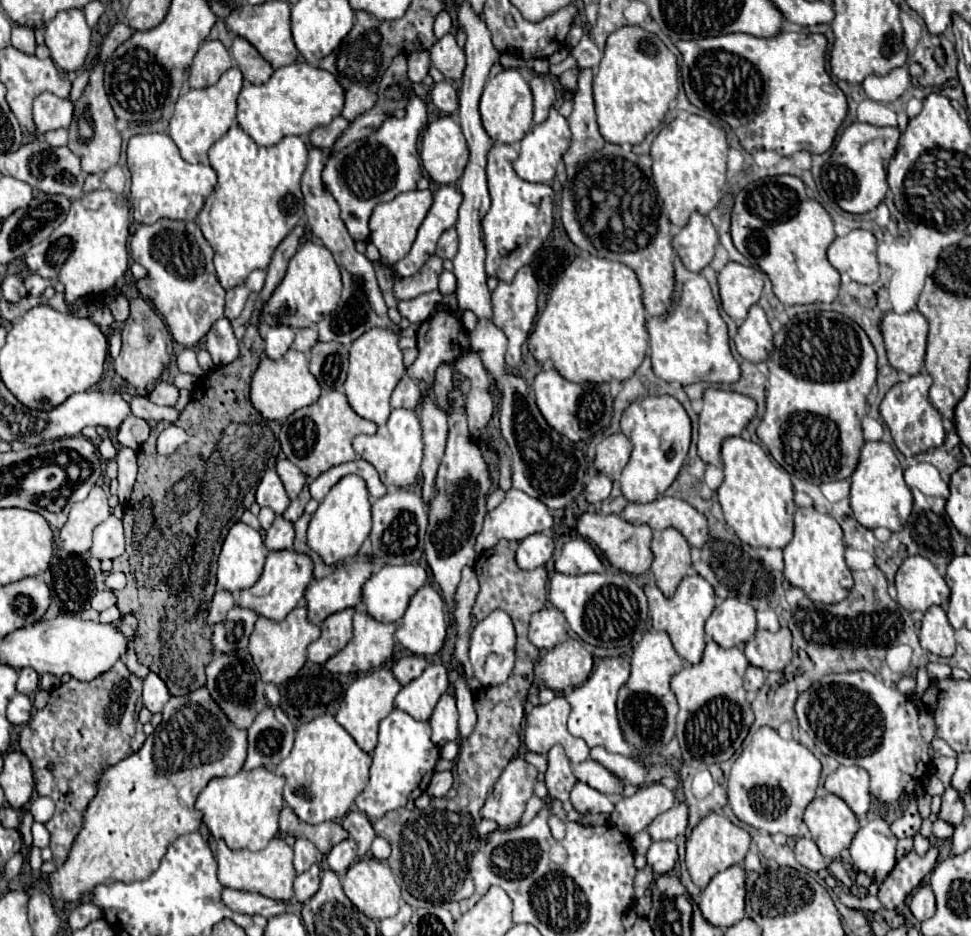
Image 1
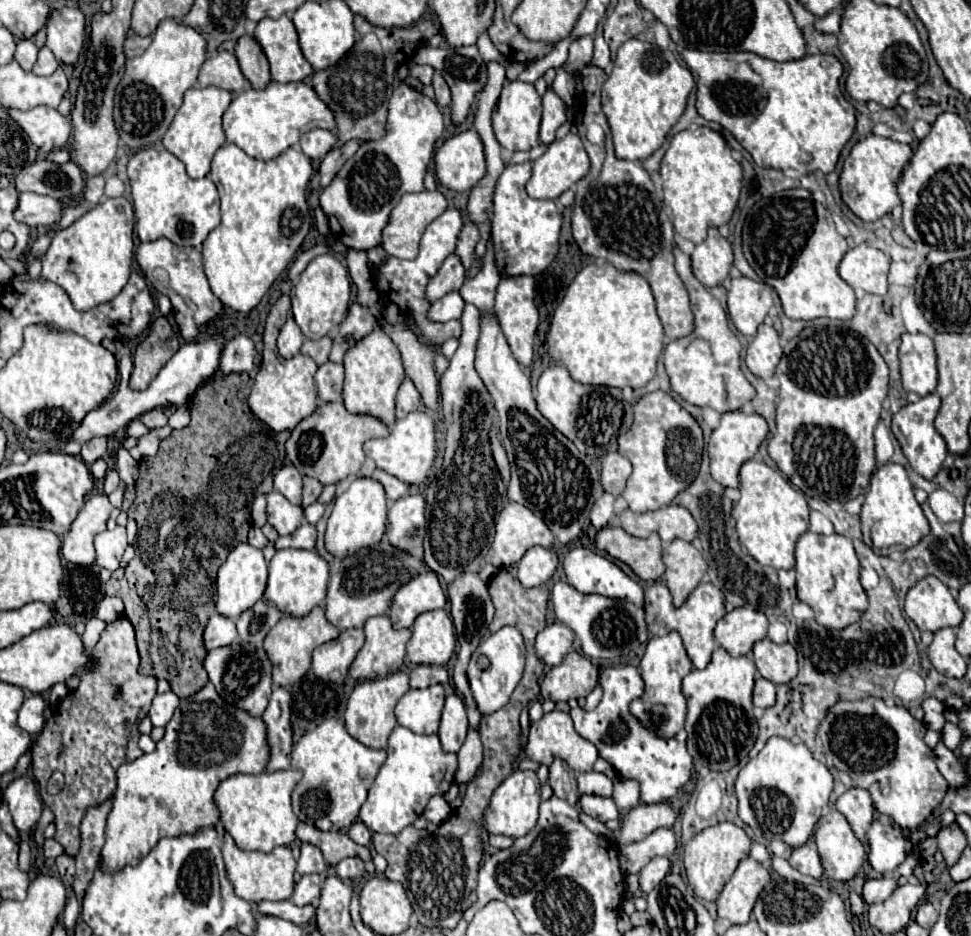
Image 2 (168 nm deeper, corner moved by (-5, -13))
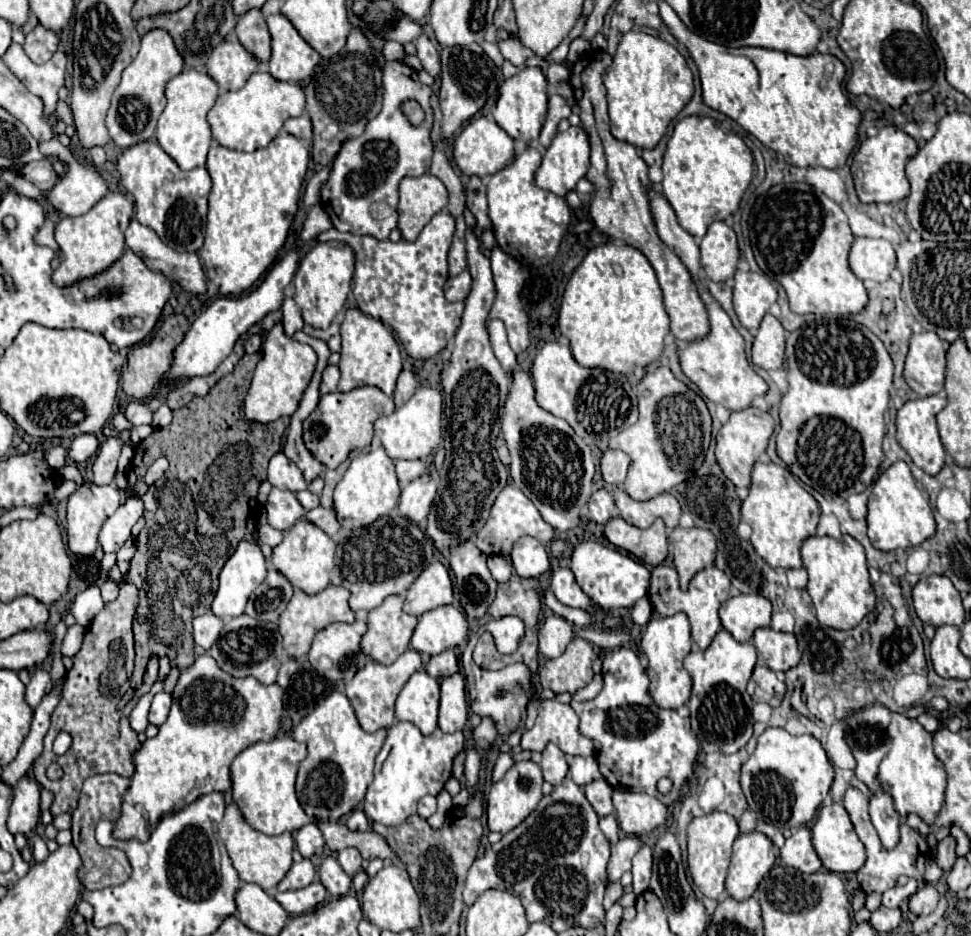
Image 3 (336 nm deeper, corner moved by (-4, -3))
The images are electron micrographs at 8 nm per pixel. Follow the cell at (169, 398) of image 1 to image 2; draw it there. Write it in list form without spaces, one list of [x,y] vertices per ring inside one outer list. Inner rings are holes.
[[[154,408],[154,410],[146,412],[146,414],[142,414],[140,420],[142,420],[148,428],[160,428],[160,426],[166,426],[166,424],[168,424],[168,416],[164,414],[162,408]]]

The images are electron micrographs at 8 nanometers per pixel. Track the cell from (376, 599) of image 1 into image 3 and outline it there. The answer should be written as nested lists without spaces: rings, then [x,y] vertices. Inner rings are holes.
[[[435,560],[407,590],[403,610],[407,614],[421,616],[445,604],[453,604],[453,582],[447,568]]]

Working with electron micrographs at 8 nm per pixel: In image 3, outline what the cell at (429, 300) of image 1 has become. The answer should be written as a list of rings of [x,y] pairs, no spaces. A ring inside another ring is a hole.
[[[463,270],[459,276],[449,278],[445,284],[445,298],[449,302],[457,302],[457,300],[465,300],[471,292],[471,274],[469,270]]]

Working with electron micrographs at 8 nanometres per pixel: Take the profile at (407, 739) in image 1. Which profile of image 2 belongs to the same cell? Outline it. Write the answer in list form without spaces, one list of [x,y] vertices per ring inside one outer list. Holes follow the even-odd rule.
[[[396,726],[392,730],[386,752],[388,758],[368,792],[368,800],[360,810],[360,820],[372,832],[398,834],[424,812],[424,806],[434,794],[444,794],[454,782],[450,768],[456,766],[456,754],[444,754],[436,734],[418,736],[406,726]]]

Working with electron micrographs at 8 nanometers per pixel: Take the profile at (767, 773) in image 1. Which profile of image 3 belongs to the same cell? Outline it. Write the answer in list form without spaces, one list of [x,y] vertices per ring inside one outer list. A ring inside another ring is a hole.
[[[767,728],[757,738],[753,756],[741,768],[741,786],[749,808],[761,820],[777,828],[797,828],[813,820],[831,788],[833,774],[833,766],[817,738],[809,734],[791,736],[783,728]]]

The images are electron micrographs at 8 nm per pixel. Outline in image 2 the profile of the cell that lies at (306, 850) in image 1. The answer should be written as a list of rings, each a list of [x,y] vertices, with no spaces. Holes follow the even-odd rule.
[[[302,844],[302,854],[298,858],[298,874],[322,874],[326,870],[326,862],[324,856],[320,854],[320,850],[312,844]]]

